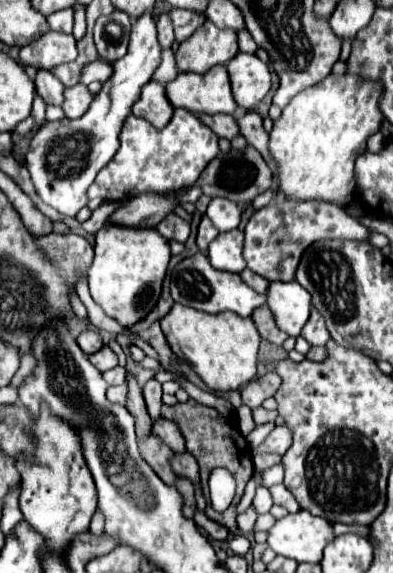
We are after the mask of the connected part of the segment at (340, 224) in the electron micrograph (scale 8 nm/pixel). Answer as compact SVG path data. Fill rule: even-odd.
M294 198L272 200L270 206L256 210L246 224L246 242L244 242L244 260L248 268L266 280L290 282L294 280L298 262L308 246L324 238L350 238L366 240L368 228L348 216L344 210L330 202L294 202Z

